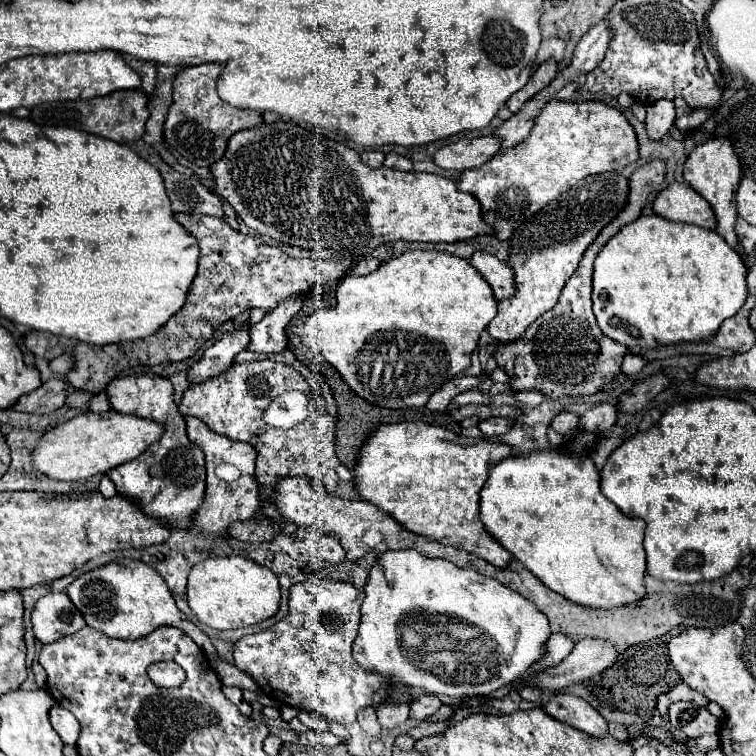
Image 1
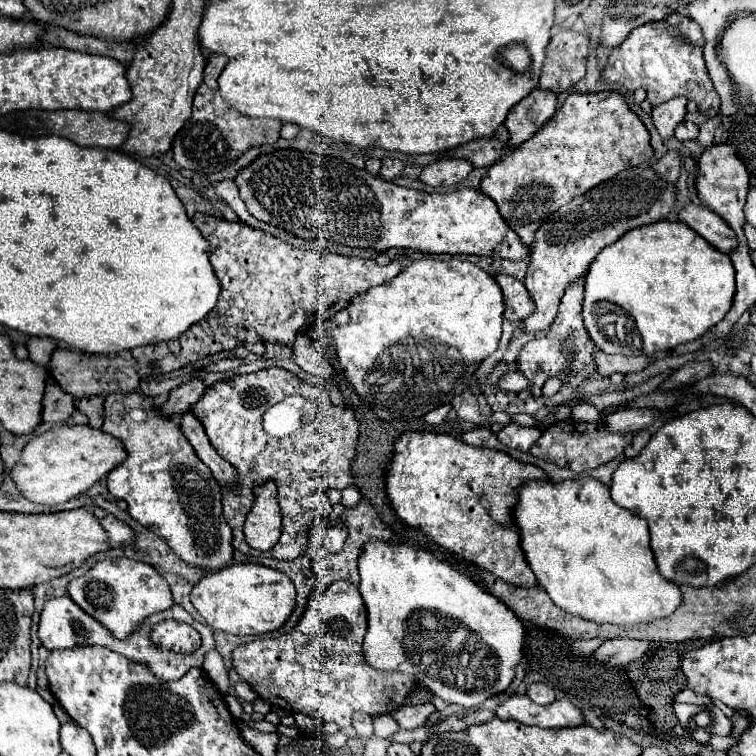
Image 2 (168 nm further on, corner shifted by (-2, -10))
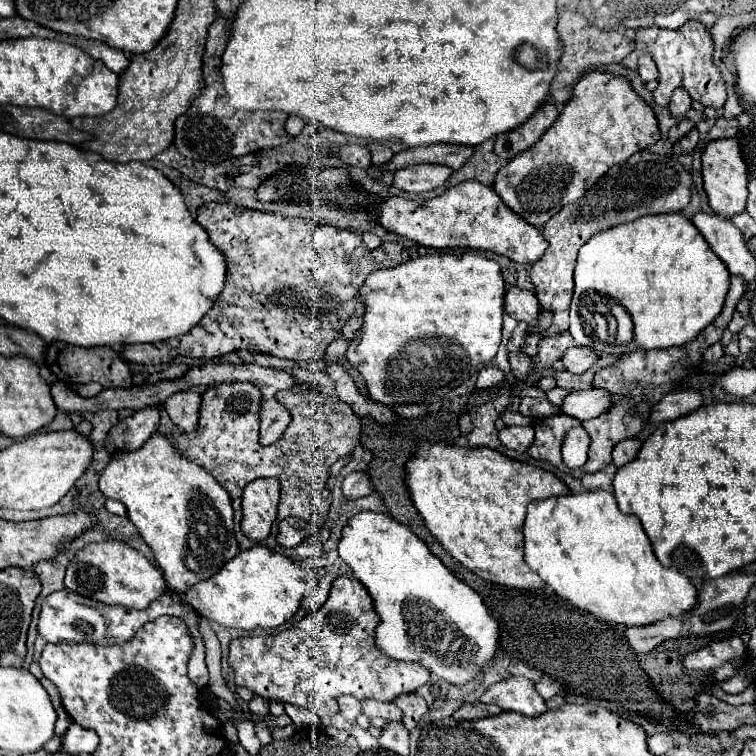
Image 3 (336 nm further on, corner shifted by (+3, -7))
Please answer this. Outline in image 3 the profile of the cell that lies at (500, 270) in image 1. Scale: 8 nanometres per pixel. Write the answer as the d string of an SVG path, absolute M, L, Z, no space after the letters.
M508 288L504 296L504 312L516 320L530 322L538 316L540 306L532 290L520 290L520 288Z

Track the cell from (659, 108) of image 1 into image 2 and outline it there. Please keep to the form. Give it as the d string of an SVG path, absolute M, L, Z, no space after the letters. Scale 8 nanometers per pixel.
M681 97L669 99L667 103L653 107L653 121L663 139L673 137L675 127L685 119L685 115L687 115L687 99Z

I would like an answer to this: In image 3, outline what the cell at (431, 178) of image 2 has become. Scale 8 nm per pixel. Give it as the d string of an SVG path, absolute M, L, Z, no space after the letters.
M418 164L402 168L394 174L394 186L406 192L424 192L442 186L452 174L452 168L440 164Z

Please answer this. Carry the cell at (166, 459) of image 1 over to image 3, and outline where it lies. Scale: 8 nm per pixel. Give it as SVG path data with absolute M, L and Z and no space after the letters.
M164 432L152 434L150 440L138 450L122 450L112 454L108 466L100 474L100 490L106 498L118 500L126 506L128 518L154 552L166 582L182 592L186 592L192 584L216 574L240 552L234 538L234 512L228 492L224 492L224 488L202 466L188 460Z

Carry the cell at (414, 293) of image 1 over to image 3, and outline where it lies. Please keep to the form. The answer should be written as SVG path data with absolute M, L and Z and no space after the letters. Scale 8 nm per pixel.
M466 252L462 256L420 256L396 268L376 270L358 292L358 300L364 304L366 312L364 326L354 334L348 346L348 362L364 378L370 398L384 406L420 404L428 396L444 398L496 356L502 340L504 292L506 286L498 262L476 252Z

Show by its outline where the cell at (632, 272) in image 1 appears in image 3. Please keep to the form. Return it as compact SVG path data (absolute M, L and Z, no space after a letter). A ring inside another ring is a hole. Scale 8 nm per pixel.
M660 214L660 216L644 216L640 220L618 224L608 232L600 232L588 240L580 252L574 268L574 296L570 306L570 328L574 342L578 346L590 346L600 354L624 354L640 348L670 348L682 346L694 340L722 310L726 292L730 288L730 272L726 264L714 256L704 236L698 228L682 214ZM590 294L602 294L620 302L634 320L636 334L634 340L626 346L612 346L600 340L596 332L596 322L592 318L594 302Z

